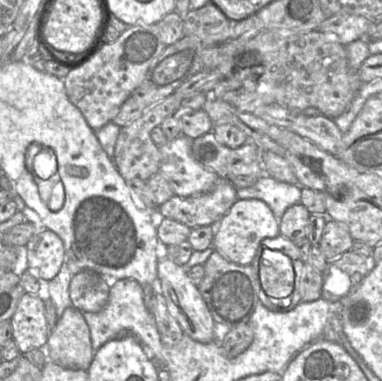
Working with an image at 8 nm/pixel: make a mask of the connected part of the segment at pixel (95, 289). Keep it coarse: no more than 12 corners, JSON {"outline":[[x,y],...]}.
{"outline":[[83,270],[71,278],[72,306],[100,312],[108,303],[108,278]]}

